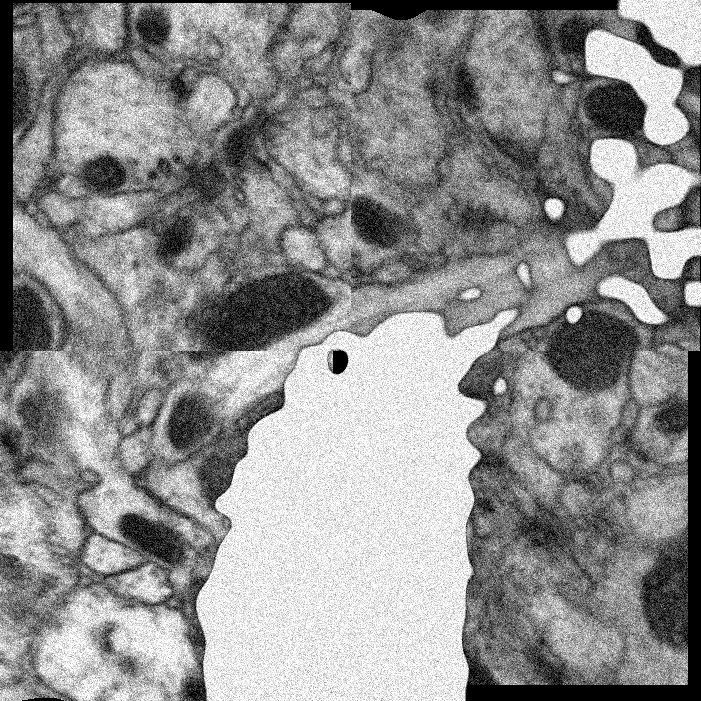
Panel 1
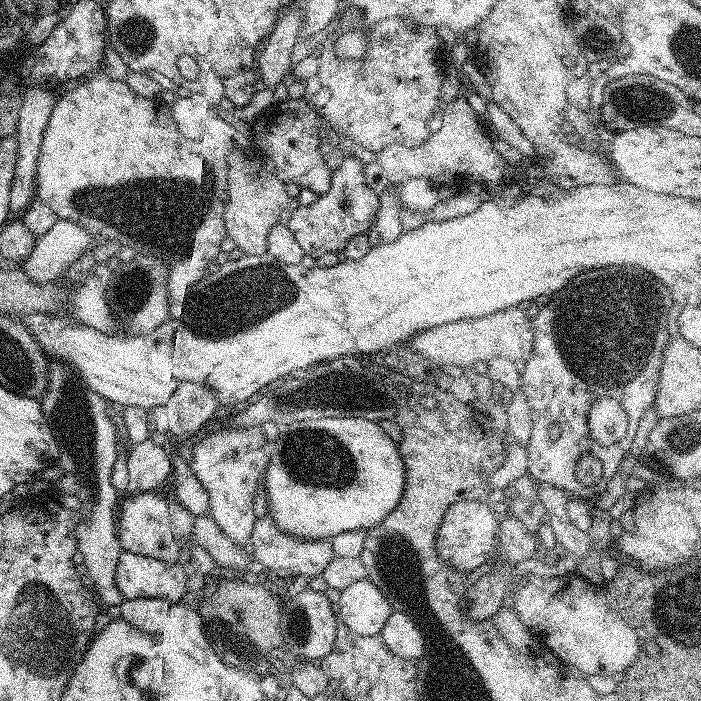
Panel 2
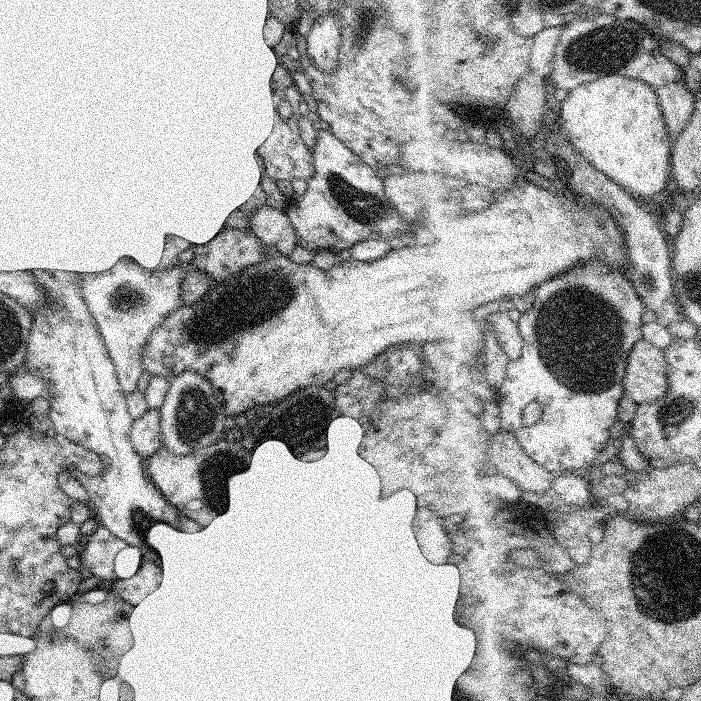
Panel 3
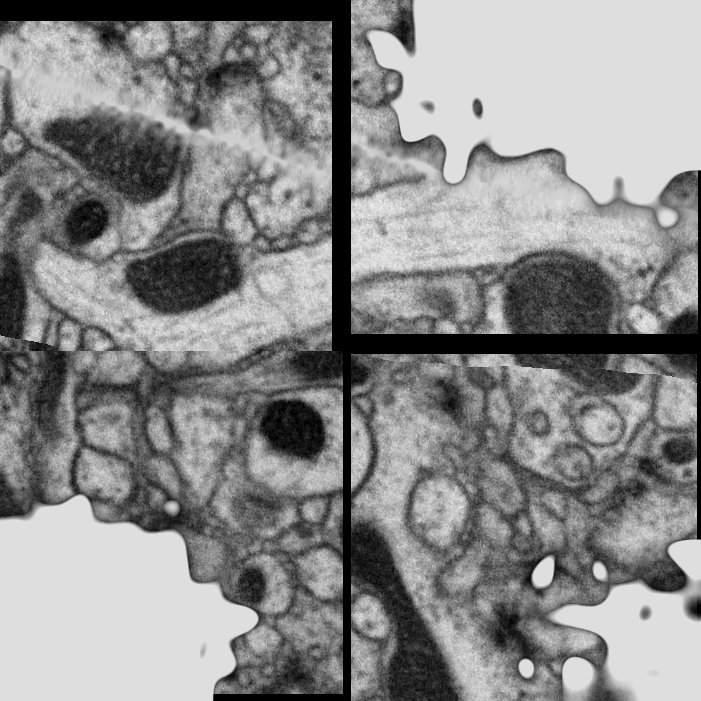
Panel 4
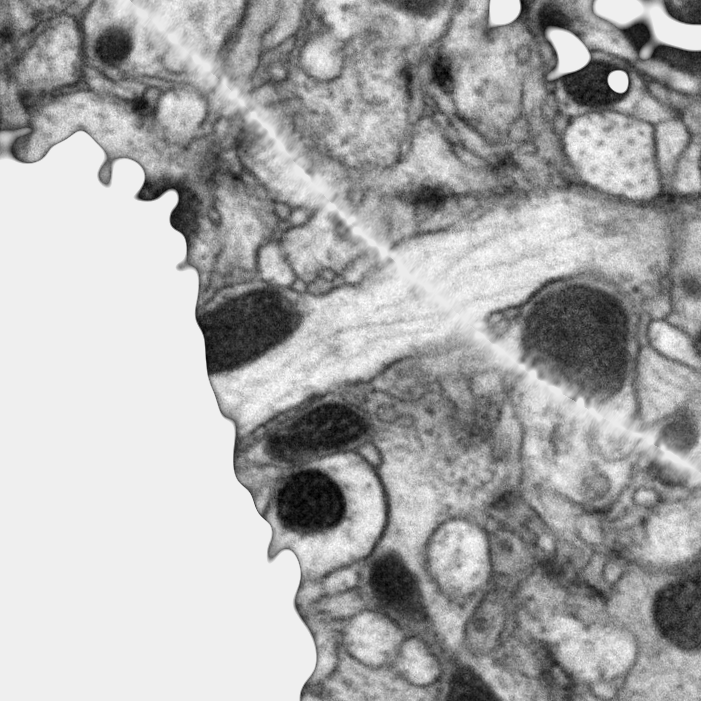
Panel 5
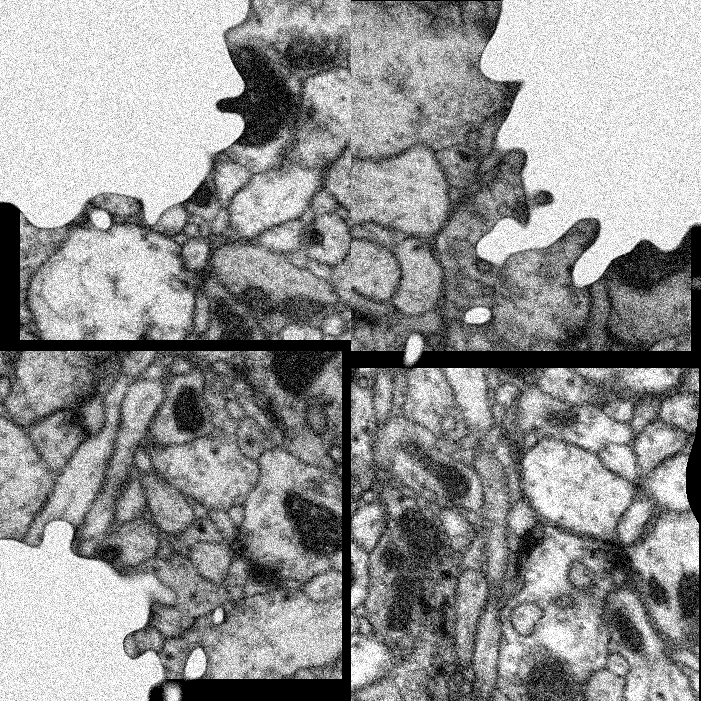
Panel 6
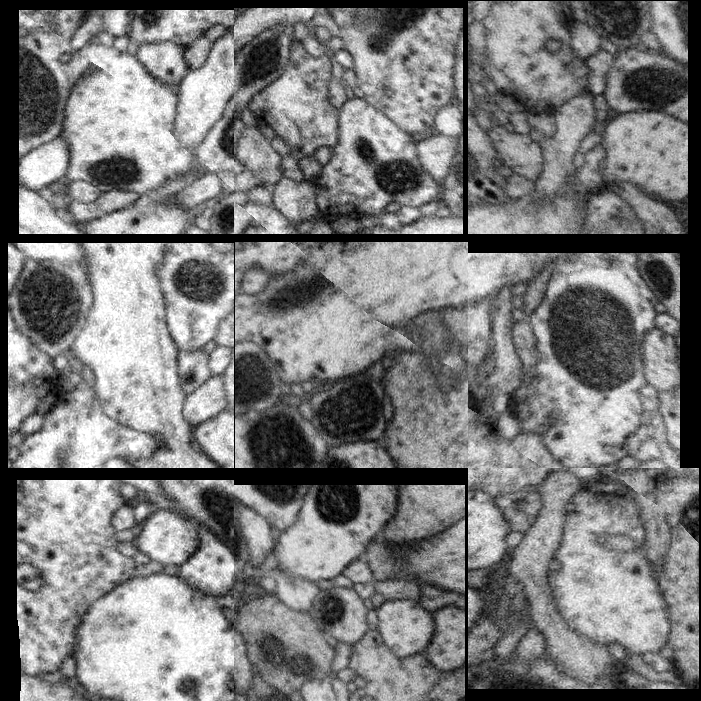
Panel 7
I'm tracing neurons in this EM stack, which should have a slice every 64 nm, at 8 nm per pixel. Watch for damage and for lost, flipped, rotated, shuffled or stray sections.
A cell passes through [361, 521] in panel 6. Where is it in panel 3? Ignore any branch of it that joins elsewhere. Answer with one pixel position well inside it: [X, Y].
[403, 190]

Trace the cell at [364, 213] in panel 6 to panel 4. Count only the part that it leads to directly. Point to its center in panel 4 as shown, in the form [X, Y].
[440, 508]

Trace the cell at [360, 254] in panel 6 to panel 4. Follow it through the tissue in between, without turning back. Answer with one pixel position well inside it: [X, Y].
[321, 573]

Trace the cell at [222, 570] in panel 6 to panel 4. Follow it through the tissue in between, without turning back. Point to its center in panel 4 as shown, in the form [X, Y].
[238, 227]

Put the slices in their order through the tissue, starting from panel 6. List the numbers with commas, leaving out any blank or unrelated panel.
6, 7, 3, 1, 5, 2, 4

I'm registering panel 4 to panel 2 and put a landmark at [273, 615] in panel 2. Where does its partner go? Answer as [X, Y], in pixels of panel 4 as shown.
[227, 568]

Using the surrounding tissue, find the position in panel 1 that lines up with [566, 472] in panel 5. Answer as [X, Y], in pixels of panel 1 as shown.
[545, 439]

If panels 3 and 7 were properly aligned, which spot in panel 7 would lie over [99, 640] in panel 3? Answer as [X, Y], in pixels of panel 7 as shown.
[158, 628]

